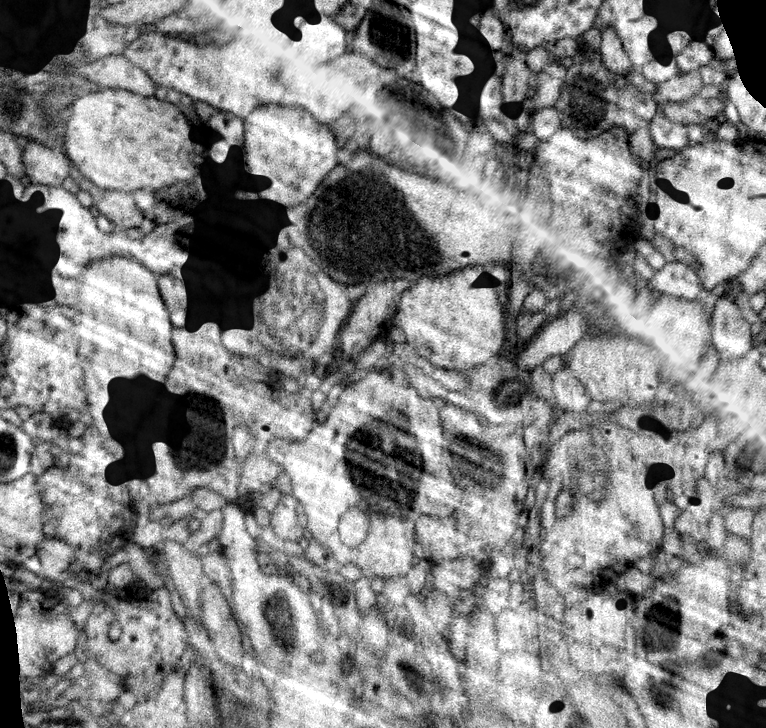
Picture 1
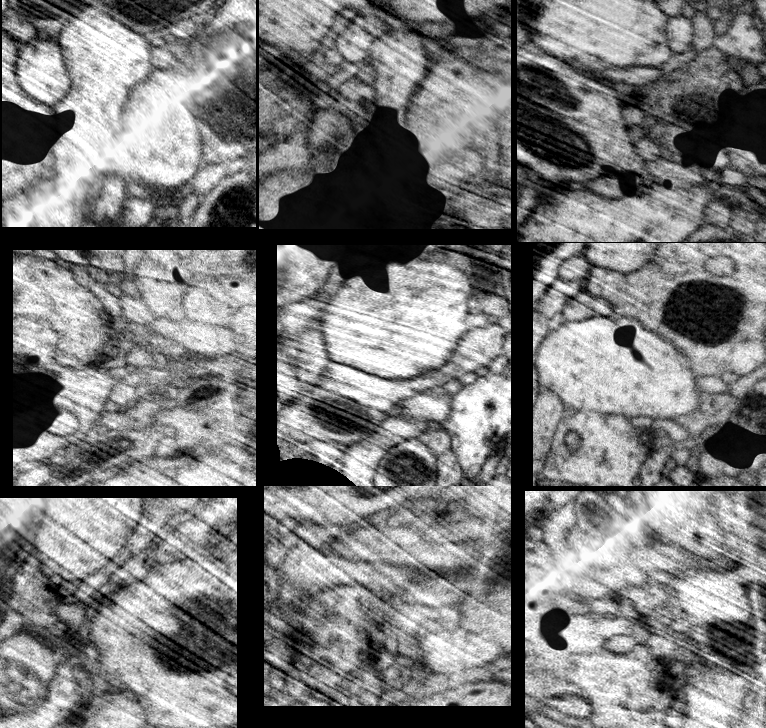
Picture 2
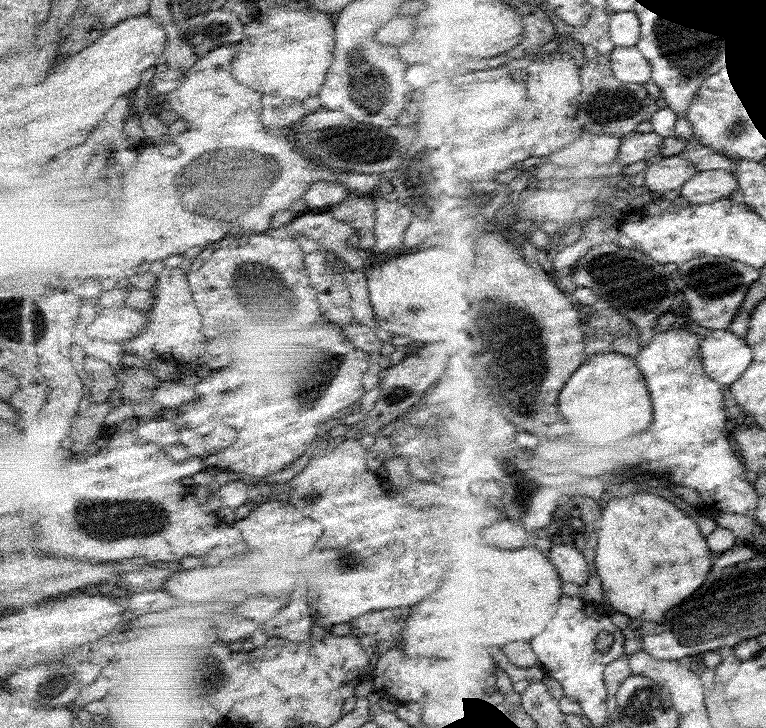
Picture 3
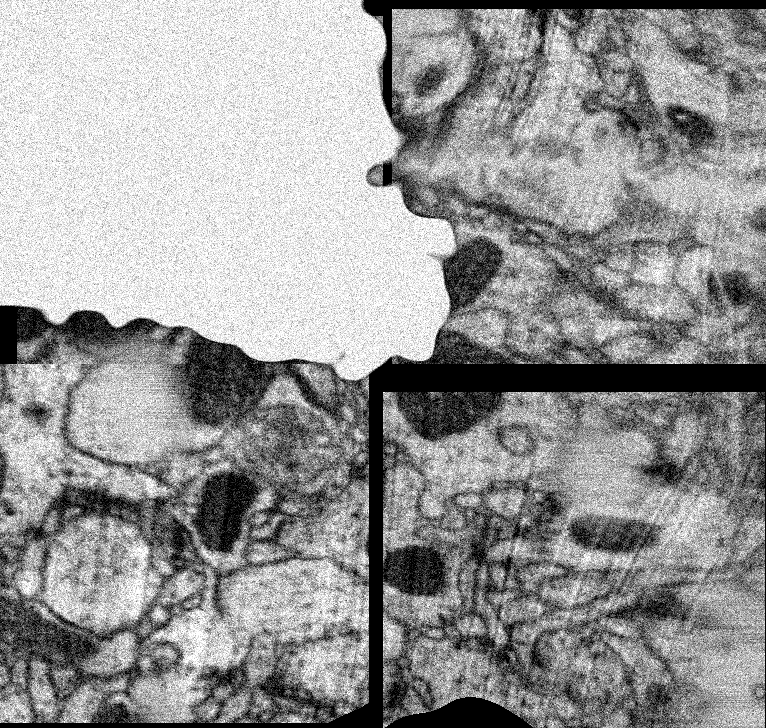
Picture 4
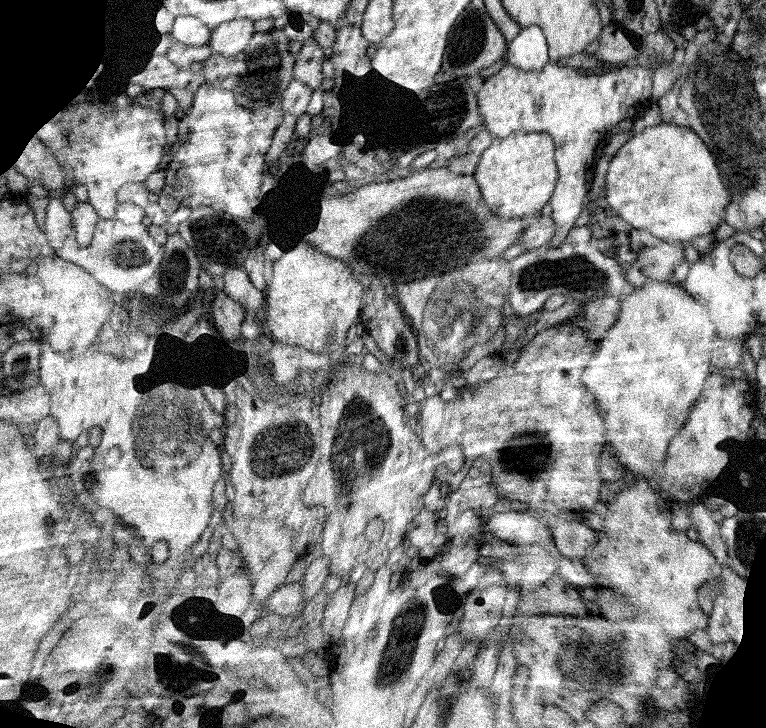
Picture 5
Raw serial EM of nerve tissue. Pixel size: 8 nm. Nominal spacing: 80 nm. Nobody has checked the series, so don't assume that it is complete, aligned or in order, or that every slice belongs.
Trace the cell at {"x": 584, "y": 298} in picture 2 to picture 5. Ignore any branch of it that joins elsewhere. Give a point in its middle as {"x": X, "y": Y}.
{"x": 602, "y": 310}

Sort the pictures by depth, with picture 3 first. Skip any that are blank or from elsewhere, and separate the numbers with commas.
3, 5, 4, 1, 2

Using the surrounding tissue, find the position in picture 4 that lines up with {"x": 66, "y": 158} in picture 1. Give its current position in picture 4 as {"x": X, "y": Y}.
{"x": 116, "y": 630}

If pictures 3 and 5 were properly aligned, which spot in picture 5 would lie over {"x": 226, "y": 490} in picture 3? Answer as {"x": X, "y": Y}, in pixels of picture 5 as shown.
{"x": 418, "y": 538}

